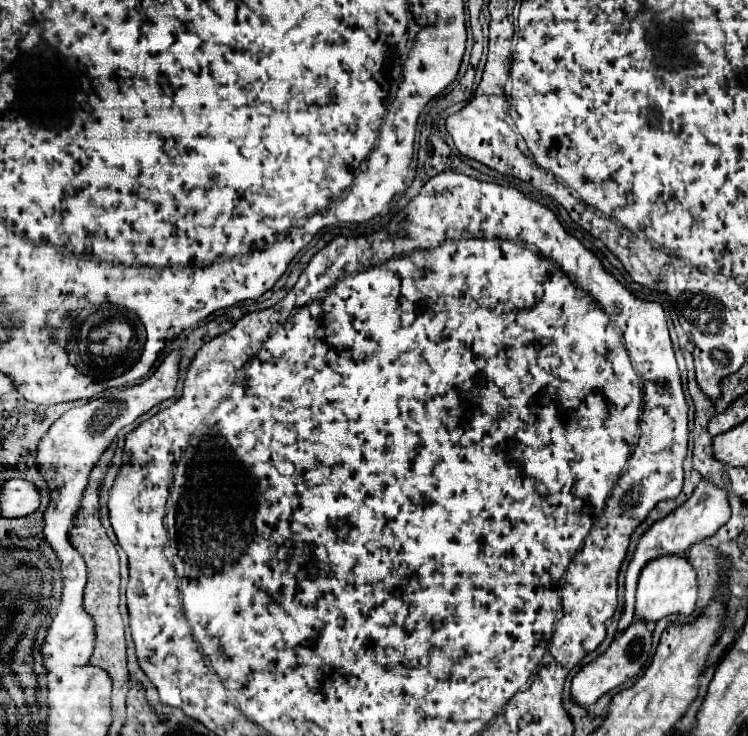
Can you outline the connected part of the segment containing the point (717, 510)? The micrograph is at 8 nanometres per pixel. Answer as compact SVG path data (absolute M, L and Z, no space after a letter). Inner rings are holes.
M700 480L696 490L692 492L692 496L678 506L674 512L670 512L666 518L656 520L638 540L636 552L628 564L626 570L626 604L624 604L624 612L620 616L620 624L618 630L626 630L632 622L634 622L634 596L636 596L636 582L640 576L640 570L654 558L662 556L662 554L686 554L690 550L692 544L700 542L702 538L712 536L722 524L726 524L726 520L730 518L730 504L726 500L726 492L722 492L722 488L718 488L716 484L706 484L706 480Z

